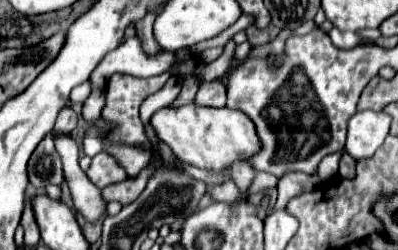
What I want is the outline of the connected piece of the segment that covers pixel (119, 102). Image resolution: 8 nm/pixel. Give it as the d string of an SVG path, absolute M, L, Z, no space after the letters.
M113 74L109 78L107 100L105 100L105 108L103 108L101 116L103 116L105 122L113 124L111 138L117 138L117 142L129 142L133 146L139 144L139 146L151 148L151 142L147 140L143 123L139 120L139 106L147 96L161 90L169 76L171 74L161 74L161 76L151 76L151 78L135 78L135 76L127 76L127 74Z

